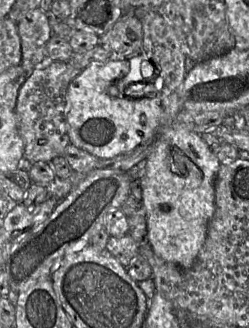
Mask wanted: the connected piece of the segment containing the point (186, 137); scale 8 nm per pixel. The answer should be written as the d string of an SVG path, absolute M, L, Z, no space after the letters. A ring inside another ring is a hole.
M143 43L139 50L130 53L130 59L92 62L70 82L67 91L67 131L70 143L99 159L111 159L128 153L142 144L151 144L151 150L144 163L137 169L138 178L141 179L142 204L146 211L149 244L159 258L181 268L191 268L205 242L208 225L215 211L215 181L221 164L200 134L177 125L175 121L172 126L162 126L163 110L157 89L150 93L152 97L124 96L130 84L152 80L157 75L157 64L148 57L143 49ZM113 84L122 92L122 94L118 92L117 97L108 94L108 88Z

